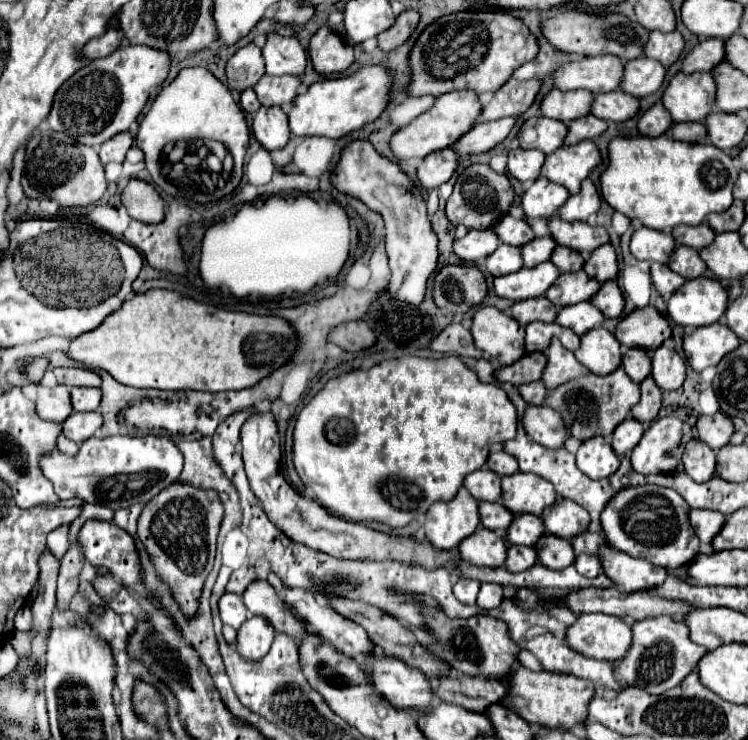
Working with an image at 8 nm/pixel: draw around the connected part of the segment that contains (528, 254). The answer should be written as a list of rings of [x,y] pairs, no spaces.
[[[538,237],[532,239],[528,245],[524,245],[522,249],[522,259],[524,259],[524,267],[536,267],[538,263],[544,263],[550,259],[552,251],[556,247],[556,241],[552,241],[552,237]]]

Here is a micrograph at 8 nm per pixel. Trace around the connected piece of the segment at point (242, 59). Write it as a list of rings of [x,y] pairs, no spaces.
[[[254,43],[238,49],[226,63],[226,81],[230,89],[244,91],[248,87],[254,87],[262,75],[264,59],[260,47],[256,47]]]

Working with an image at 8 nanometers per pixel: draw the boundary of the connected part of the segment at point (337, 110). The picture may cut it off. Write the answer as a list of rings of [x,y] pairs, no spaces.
[[[364,67],[350,77],[338,79],[322,79],[312,83],[306,93],[300,93],[292,109],[288,113],[288,123],[292,135],[318,135],[328,139],[340,139],[350,131],[360,129],[364,123],[378,119],[388,103],[388,89],[390,77],[388,71],[382,67]]]

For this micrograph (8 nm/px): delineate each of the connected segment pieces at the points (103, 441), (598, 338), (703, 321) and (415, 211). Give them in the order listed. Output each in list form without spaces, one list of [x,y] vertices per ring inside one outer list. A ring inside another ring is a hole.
[[[90,437],[80,443],[76,455],[66,455],[60,449],[44,453],[40,469],[52,481],[58,497],[90,497],[90,503],[116,511],[138,501],[150,501],[156,493],[172,485],[182,471],[182,453],[168,437]]]
[[[594,327],[580,337],[580,347],[574,351],[576,359],[596,375],[608,375],[620,367],[622,347],[616,337],[604,327]]]
[[[696,277],[686,281],[666,303],[670,319],[682,327],[702,327],[720,321],[728,295],[718,279]]]
[[[350,141],[342,147],[340,159],[330,175],[330,183],[340,193],[358,197],[372,211],[382,215],[386,223],[386,253],[392,269],[388,285],[390,295],[410,305],[418,305],[424,299],[426,281],[434,273],[438,261],[438,237],[428,221],[420,189],[400,171],[396,163],[378,155],[370,141]]]

